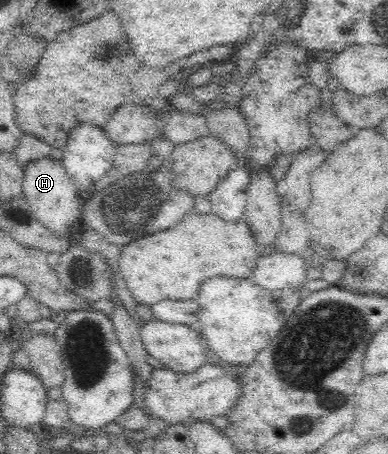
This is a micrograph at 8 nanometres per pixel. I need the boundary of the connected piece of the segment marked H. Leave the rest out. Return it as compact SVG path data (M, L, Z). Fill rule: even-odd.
M50 158L31 162L24 168L24 179L20 194L29 205L29 209L37 216L43 226L49 228L57 236L65 236L69 245L77 242L77 235L71 231L75 221L81 221L84 197L67 176L62 162Z

